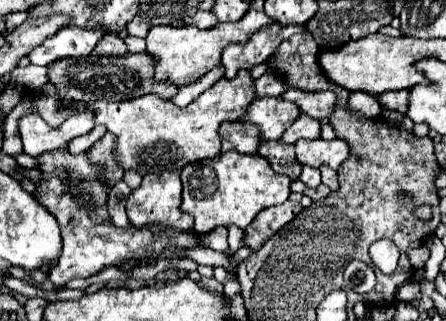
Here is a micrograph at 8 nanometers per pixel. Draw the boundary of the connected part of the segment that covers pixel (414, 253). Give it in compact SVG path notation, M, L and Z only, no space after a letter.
M420 245L420 247L416 247L416 249L410 249L410 251L408 251L408 257L410 257L414 269L420 269L420 267L428 261L428 247L426 247L426 245Z

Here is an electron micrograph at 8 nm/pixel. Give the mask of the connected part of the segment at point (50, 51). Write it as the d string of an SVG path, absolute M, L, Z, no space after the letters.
M66 27L58 31L54 37L48 37L44 45L38 45L38 49L32 49L28 53L30 63L34 65L48 65L50 61L72 57L72 59L84 59L92 53L94 45L102 39L100 29L78 29L78 27Z

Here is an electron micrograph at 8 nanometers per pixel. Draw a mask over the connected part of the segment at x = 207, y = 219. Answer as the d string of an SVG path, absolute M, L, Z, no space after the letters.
M234 151L222 153L220 157L190 163L182 169L182 213L194 219L196 233L208 233L218 225L236 225L246 229L254 217L272 205L280 205L290 195L290 179L274 173L270 163L260 155L240 155Z

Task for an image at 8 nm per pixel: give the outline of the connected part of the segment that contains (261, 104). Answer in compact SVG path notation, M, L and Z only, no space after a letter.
M262 97L250 103L246 113L240 117L240 123L256 125L262 141L278 141L298 115L300 111L296 103L282 101L280 97Z

